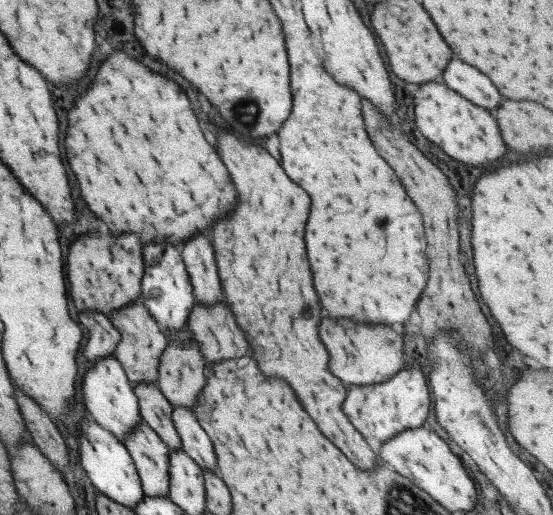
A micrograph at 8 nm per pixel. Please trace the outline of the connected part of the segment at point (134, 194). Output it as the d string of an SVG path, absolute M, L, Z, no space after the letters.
M115 51L101 65L99 73L101 75L93 79L89 89L85 89L75 107L69 111L65 151L69 155L71 169L79 179L81 195L87 207L97 215L97 219L103 219L109 233L121 235L131 231L139 235L143 243L167 241L177 245L179 241L191 239L195 233L209 229L215 223L215 213L217 221L231 213L239 193L217 151L205 141L191 109L191 101L183 89L163 75L155 75L153 71L149 73L147 67L129 59L129 55L123 55L121 51Z

